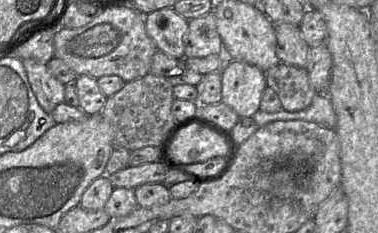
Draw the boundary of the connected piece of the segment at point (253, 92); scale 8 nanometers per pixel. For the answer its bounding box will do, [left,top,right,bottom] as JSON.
[221,60,266,117]

